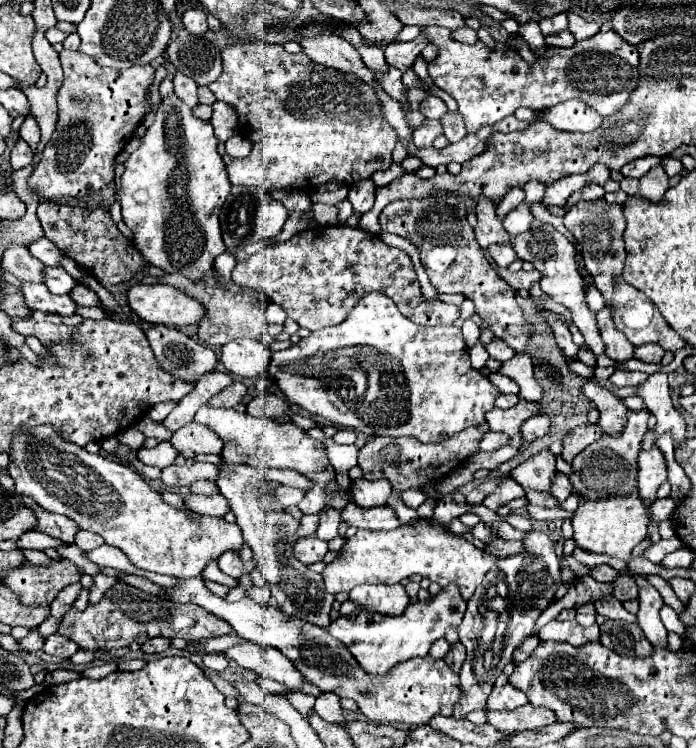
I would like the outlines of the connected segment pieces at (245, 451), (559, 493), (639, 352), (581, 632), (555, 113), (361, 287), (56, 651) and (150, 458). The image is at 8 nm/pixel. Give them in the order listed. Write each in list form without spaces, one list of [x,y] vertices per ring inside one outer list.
[[[204,406],[196,412],[194,418],[198,424],[206,424],[212,428],[222,440],[222,460],[232,464],[250,464],[254,468],[292,468],[310,480],[314,480],[314,488],[306,492],[304,500],[298,504],[302,514],[318,514],[326,508],[324,486],[336,478],[334,468],[326,458],[324,444],[312,440],[302,428],[296,424],[276,424],[270,418],[252,418],[250,414],[236,412],[234,408],[212,408]]]
[[[558,472],[556,480],[554,480],[554,486],[552,486],[552,496],[556,496],[560,502],[564,502],[572,492],[574,492],[572,482],[570,482],[564,474],[560,474],[560,472]]]
[[[644,344],[644,346],[634,348],[634,358],[648,364],[658,364],[662,356],[664,356],[664,350],[658,344]]]
[[[552,620],[540,630],[540,640],[554,640],[554,642],[568,642],[572,646],[588,644],[592,640],[600,640],[600,628],[594,626],[580,626],[574,620]]]
[[[568,100],[548,109],[548,122],[562,132],[592,132],[600,126],[602,116],[580,100]]]
[[[310,228],[294,234],[286,242],[278,242],[244,263],[237,263],[232,280],[240,287],[262,290],[268,298],[280,304],[286,314],[300,324],[300,328],[320,330],[340,324],[356,300],[364,292],[384,292],[390,296],[400,312],[420,326],[444,326],[460,318],[460,308],[440,300],[420,300],[420,282],[406,252],[392,248],[380,236],[360,228]]]
[[[52,634],[46,638],[46,644],[44,644],[44,652],[46,654],[52,654],[52,656],[58,656],[62,660],[68,660],[74,652],[78,650],[78,644],[68,640],[66,636],[60,636],[60,634]]]
[[[160,442],[156,448],[144,448],[144,446],[138,448],[138,460],[148,466],[166,468],[168,464],[174,462],[176,456],[178,456],[178,450],[174,450],[170,442]]]

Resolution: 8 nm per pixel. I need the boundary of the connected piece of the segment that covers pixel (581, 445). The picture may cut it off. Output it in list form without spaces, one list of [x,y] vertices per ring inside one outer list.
[[[584,424],[570,430],[562,440],[562,460],[572,462],[586,446],[596,442],[602,436],[602,430],[598,424]]]

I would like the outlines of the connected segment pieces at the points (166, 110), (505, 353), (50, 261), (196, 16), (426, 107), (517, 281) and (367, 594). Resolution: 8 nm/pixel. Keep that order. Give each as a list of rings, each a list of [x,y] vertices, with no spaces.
[[[174,94],[162,98],[162,106],[156,112],[154,124],[148,128],[140,148],[132,152],[124,164],[124,174],[120,178],[122,194],[118,196],[122,202],[124,222],[134,234],[136,250],[146,258],[146,262],[164,270],[166,274],[178,272],[190,280],[200,280],[204,272],[212,268],[216,256],[226,252],[218,214],[230,194],[230,182],[216,146],[218,140],[214,136],[212,124],[194,118],[192,108]]]
[[[492,340],[490,344],[486,344],[484,346],[486,350],[488,350],[488,354],[494,358],[494,360],[498,360],[498,362],[506,362],[506,360],[510,360],[512,356],[514,356],[514,350],[508,346],[508,344],[504,344],[502,340]]]
[[[42,238],[34,244],[30,244],[30,254],[36,256],[44,266],[60,266],[62,258],[66,256],[60,248],[56,248],[56,244],[52,244],[48,238]]]
[[[190,8],[182,14],[182,22],[186,26],[188,32],[192,34],[204,34],[208,30],[208,22],[206,22],[206,14],[202,8]]]
[[[426,96],[422,102],[420,102],[420,112],[426,116],[426,118],[440,118],[442,114],[446,114],[448,112],[448,108],[446,108],[446,104],[440,100],[440,98],[436,98],[436,96]]]
[[[496,268],[498,276],[502,280],[506,280],[514,290],[530,290],[534,284],[540,282],[540,272],[538,270],[532,270],[532,272],[524,272],[524,270],[518,270],[518,272],[510,272],[508,268]]]
[[[362,584],[350,592],[350,600],[360,604],[360,608],[380,612],[386,616],[398,616],[410,604],[410,598],[402,584],[392,584],[392,586]]]

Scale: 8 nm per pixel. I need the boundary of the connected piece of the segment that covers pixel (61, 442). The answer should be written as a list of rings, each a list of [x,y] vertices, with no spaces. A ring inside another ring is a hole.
[[[50,424],[36,426],[30,430],[16,430],[16,436],[12,438],[8,474],[14,478],[18,494],[30,496],[36,504],[40,504],[48,512],[72,518],[82,530],[100,534],[106,544],[120,548],[128,556],[128,560],[142,570],[168,574],[176,578],[194,578],[202,574],[202,570],[212,558],[218,558],[226,550],[238,552],[244,544],[238,524],[228,524],[224,518],[212,518],[212,516],[200,516],[200,520],[190,518],[186,512],[166,504],[162,496],[154,492],[146,484],[146,480],[138,472],[134,472],[128,464],[122,464],[116,458],[86,452],[82,446],[64,440],[60,432],[56,432],[56,428],[52,428]]]

